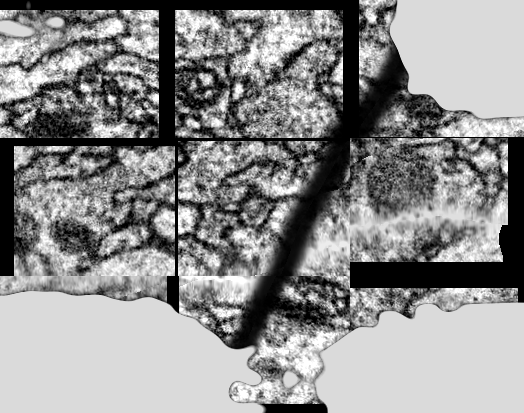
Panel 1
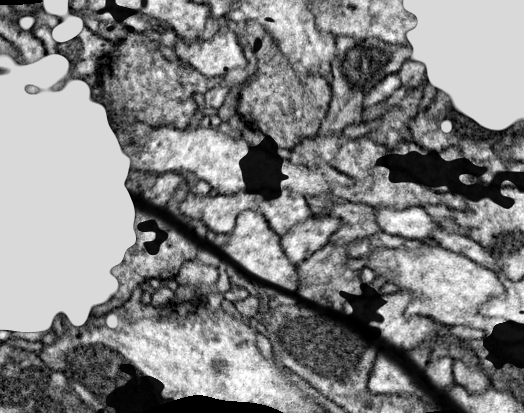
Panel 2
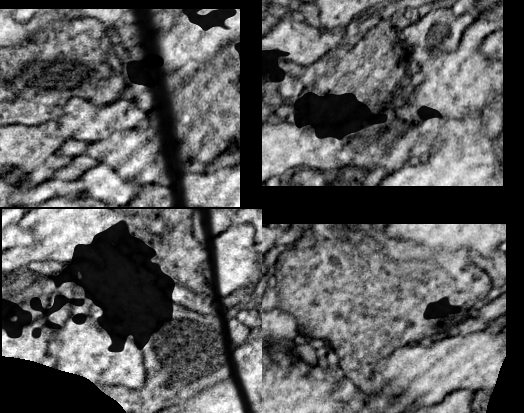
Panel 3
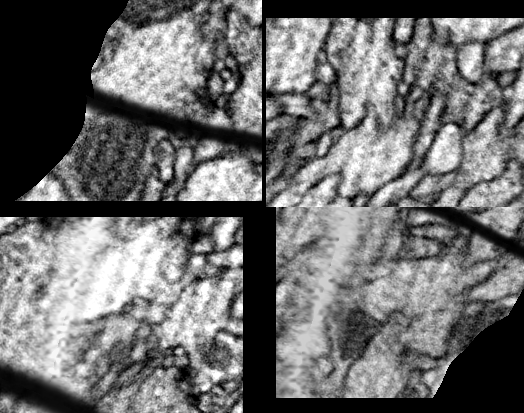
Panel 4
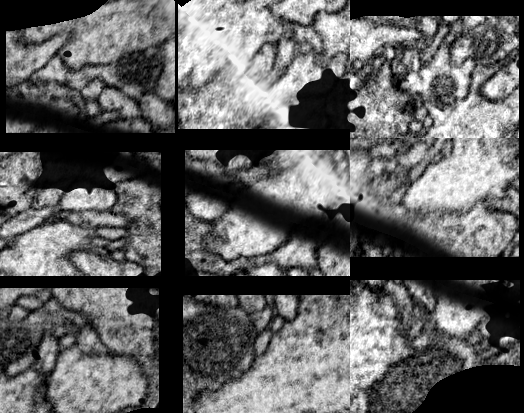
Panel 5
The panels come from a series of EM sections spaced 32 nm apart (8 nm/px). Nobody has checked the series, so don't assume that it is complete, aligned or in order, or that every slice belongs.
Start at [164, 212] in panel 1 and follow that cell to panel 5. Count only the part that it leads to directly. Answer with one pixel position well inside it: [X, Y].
[80, 197]

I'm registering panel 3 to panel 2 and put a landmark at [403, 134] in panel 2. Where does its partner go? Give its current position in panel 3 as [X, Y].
[135, 92]

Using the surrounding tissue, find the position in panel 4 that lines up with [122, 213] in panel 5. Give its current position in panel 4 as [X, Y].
[443, 110]

